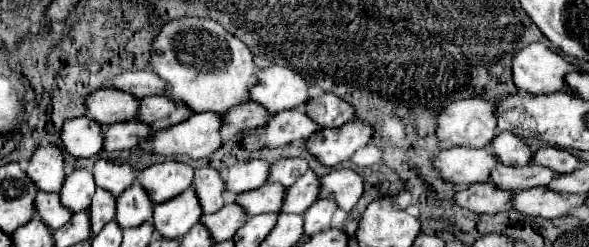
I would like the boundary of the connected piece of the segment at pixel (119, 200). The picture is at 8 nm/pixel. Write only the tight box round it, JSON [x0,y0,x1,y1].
[116,182,152,228]

